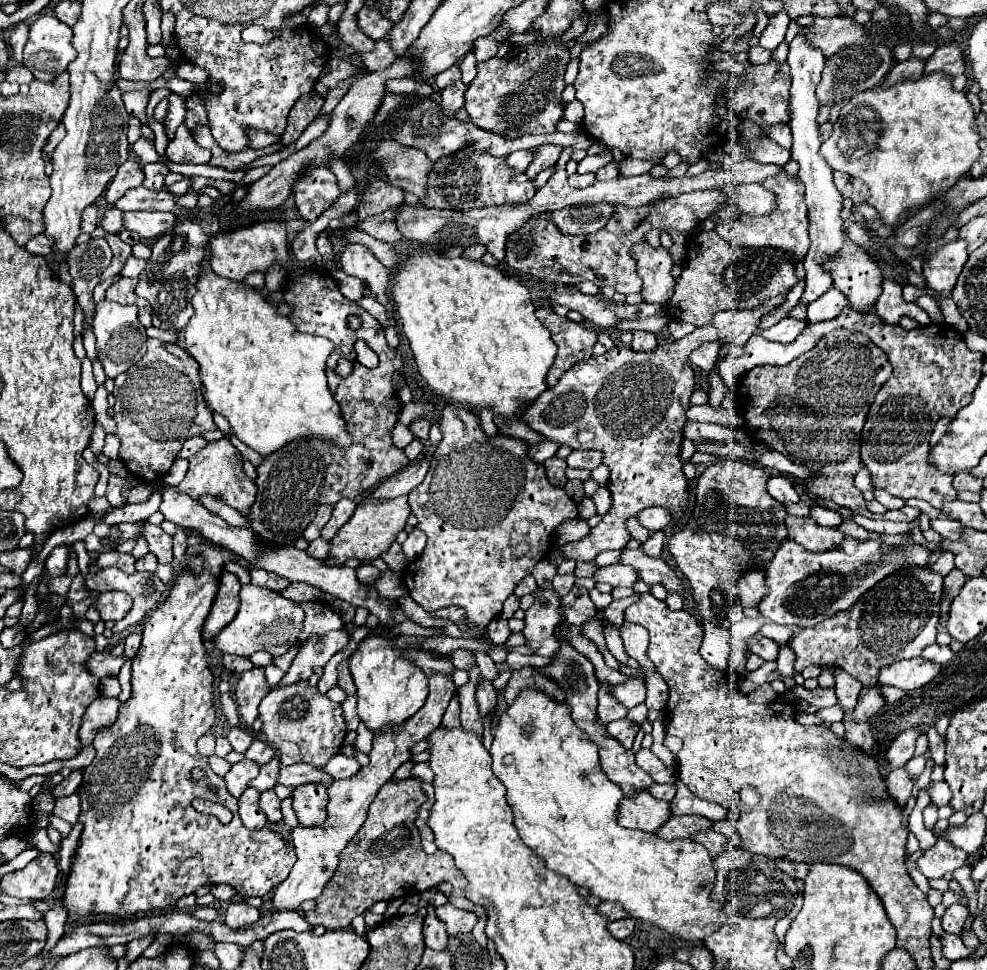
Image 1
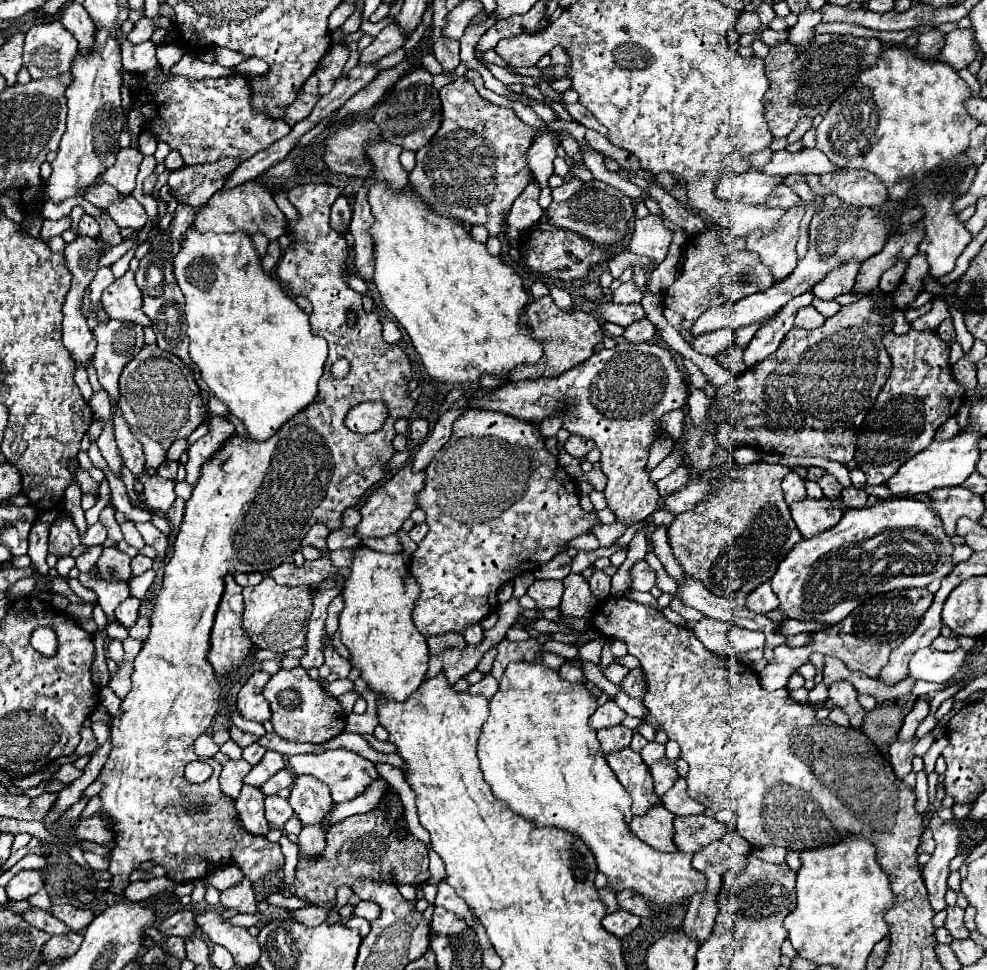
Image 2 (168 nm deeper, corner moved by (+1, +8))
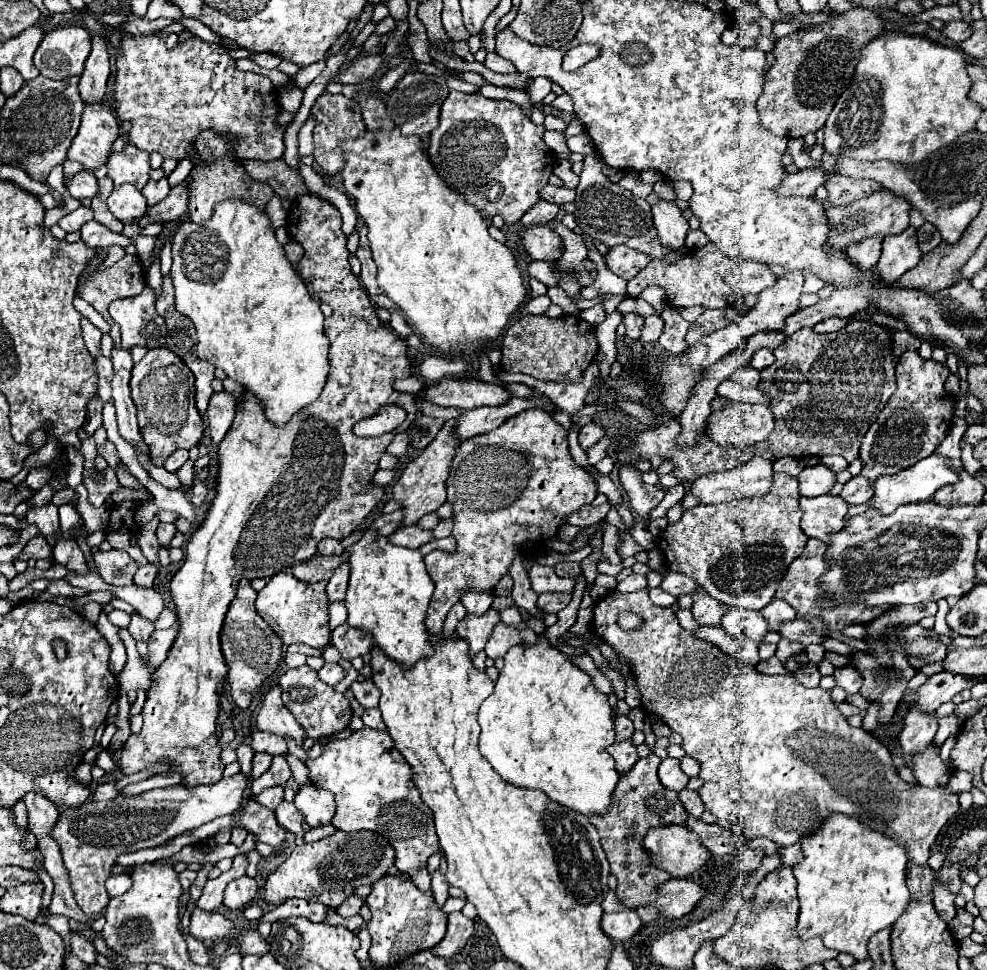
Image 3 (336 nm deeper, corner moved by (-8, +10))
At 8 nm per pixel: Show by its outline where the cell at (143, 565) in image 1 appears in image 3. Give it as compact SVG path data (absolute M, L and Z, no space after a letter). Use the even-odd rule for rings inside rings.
M152 563L140 567L134 575L134 585L138 587L152 587L154 585L154 579L156 579L156 567Z

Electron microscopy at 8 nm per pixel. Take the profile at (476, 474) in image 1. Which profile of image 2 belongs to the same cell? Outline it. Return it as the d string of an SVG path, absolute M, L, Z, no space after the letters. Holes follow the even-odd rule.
M465 409L455 419L453 433L451 433L449 441L445 443L445 447L441 451L437 451L437 455L433 457L433 461L425 469L425 487L417 493L417 507L427 513L429 533L419 543L417 551L411 557L411 571L413 571L413 577L417 579L417 583L421 587L421 595L419 595L419 599L415 601L415 607L413 607L413 623L417 625L417 629L425 637L445 635L445 633L451 633L451 631L463 633L467 627L471 627L475 623L481 623L483 617L497 611L497 607L499 607L497 591L503 583L513 581L517 575L521 575L525 571L539 569L541 565L551 561L559 551L563 551L567 541L571 541L577 535L587 533L593 525L599 523L595 513L587 513L587 511L581 509L579 493L577 493L577 485L575 485L573 477L569 477L565 473L565 469L557 463L557 459L551 457L545 451L545 443L541 443L541 435L537 435L537 427L533 423L521 423L519 419L513 419L511 415L497 413L497 411L485 411L485 409Z

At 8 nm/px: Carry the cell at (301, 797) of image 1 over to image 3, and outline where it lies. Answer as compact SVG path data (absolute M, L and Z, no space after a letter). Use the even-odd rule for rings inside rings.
M306 785L296 793L296 807L302 811L304 821L310 827L328 825L334 817L334 797L326 793L326 789L318 789L316 785Z

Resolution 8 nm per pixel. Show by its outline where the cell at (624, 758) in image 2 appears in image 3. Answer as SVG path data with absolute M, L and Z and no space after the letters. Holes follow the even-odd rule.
M650 753L646 759L640 759L634 769L626 777L620 777L620 783L614 789L612 805L602 815L590 815L590 823L596 827L600 835L602 849L610 861L610 873L618 879L616 895L626 909L638 909L652 905L656 901L656 891L670 875L652 873L650 861L646 861L646 849L642 847L642 839L650 829L664 827L664 825L686 825L686 809L682 807L678 793L668 791L658 779L658 765L660 757ZM634 827L634 829L632 829Z

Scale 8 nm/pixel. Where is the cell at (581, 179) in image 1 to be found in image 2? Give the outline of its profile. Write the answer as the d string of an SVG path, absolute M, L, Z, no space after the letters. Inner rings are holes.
M571 177L571 179L565 181L561 187L553 189L553 199L555 199L555 201L565 201L565 199L569 199L573 193L577 193L583 185L585 185L585 183L583 183L579 177Z

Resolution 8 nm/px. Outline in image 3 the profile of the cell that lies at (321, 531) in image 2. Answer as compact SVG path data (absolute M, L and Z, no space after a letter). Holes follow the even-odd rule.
M326 539L326 541L320 541L318 553L322 553L322 555L342 555L344 549L342 549L340 541L336 541L336 539Z

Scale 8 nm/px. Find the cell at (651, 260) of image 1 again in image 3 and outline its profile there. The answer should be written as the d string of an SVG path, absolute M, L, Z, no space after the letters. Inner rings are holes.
M658 201L652 205L652 213L662 245L672 249L682 247L688 233L688 221L682 215L682 209L674 201Z

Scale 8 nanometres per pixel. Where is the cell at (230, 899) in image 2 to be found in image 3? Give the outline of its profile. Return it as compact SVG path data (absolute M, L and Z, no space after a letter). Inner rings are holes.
M246 875L240 879L234 879L228 883L228 887L224 891L224 905L228 909L242 909L254 899L256 891L258 891L258 885L254 879L250 879Z

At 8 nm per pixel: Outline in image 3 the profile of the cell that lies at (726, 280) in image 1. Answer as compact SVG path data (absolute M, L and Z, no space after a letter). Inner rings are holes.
M704 245L700 249L692 249L686 255L682 255L676 263L666 261L652 261L640 277L634 277L628 281L628 295L638 297L646 287L658 285L664 289L668 303L676 309L680 307L692 307L692 305L704 305L706 309L722 309L730 303L736 303L738 299L746 297L748 293L760 293L776 283L776 275L770 271L768 265L756 263L756 261L738 261L730 259L714 245Z

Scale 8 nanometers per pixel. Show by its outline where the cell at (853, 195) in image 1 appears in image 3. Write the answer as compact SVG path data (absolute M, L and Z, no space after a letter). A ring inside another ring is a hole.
M832 175L826 181L828 189L828 203L834 207L846 207L852 205L858 199L864 199L866 195L872 195L880 189L880 185L872 179L854 179L846 175Z

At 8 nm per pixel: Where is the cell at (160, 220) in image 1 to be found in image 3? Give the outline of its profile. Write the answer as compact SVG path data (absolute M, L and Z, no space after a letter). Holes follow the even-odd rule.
M134 185L114 187L106 203L110 213L126 225L134 223L134 217L140 217L148 207L144 195Z

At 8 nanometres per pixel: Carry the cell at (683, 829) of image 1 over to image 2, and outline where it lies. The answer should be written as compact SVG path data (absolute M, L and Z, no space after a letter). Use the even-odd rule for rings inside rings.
M689 815L675 817L675 837L673 843L679 851L699 851L705 843L721 839L725 835L725 825L709 815Z

